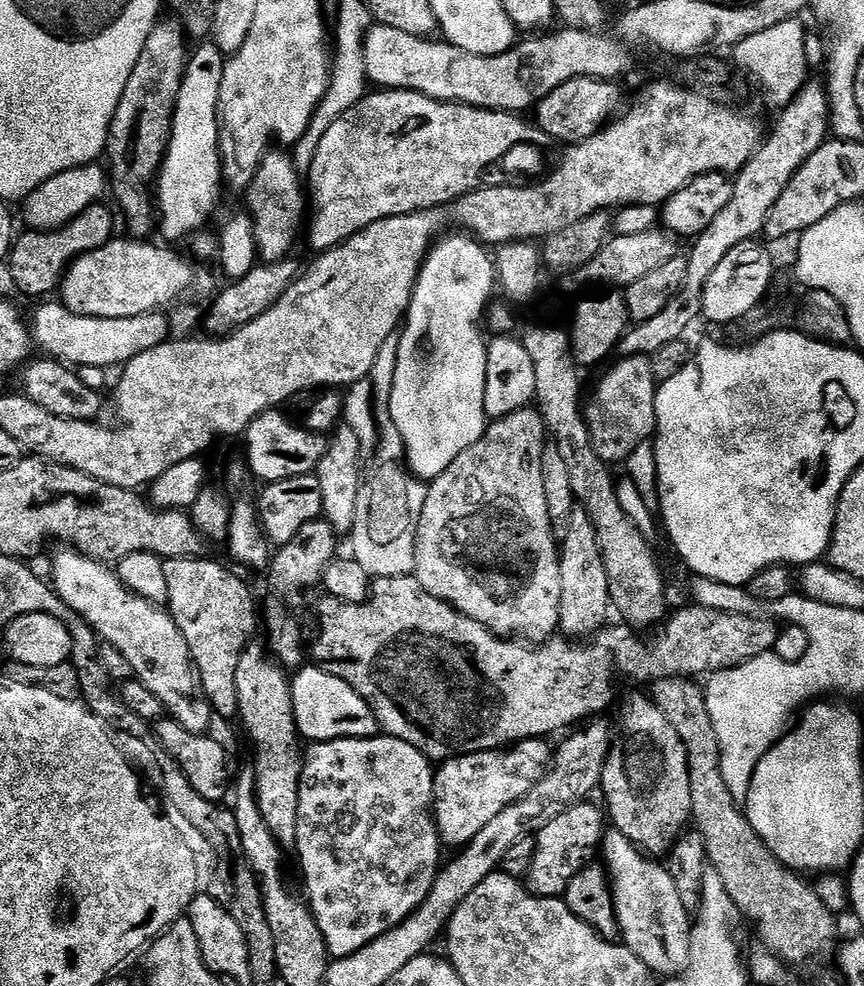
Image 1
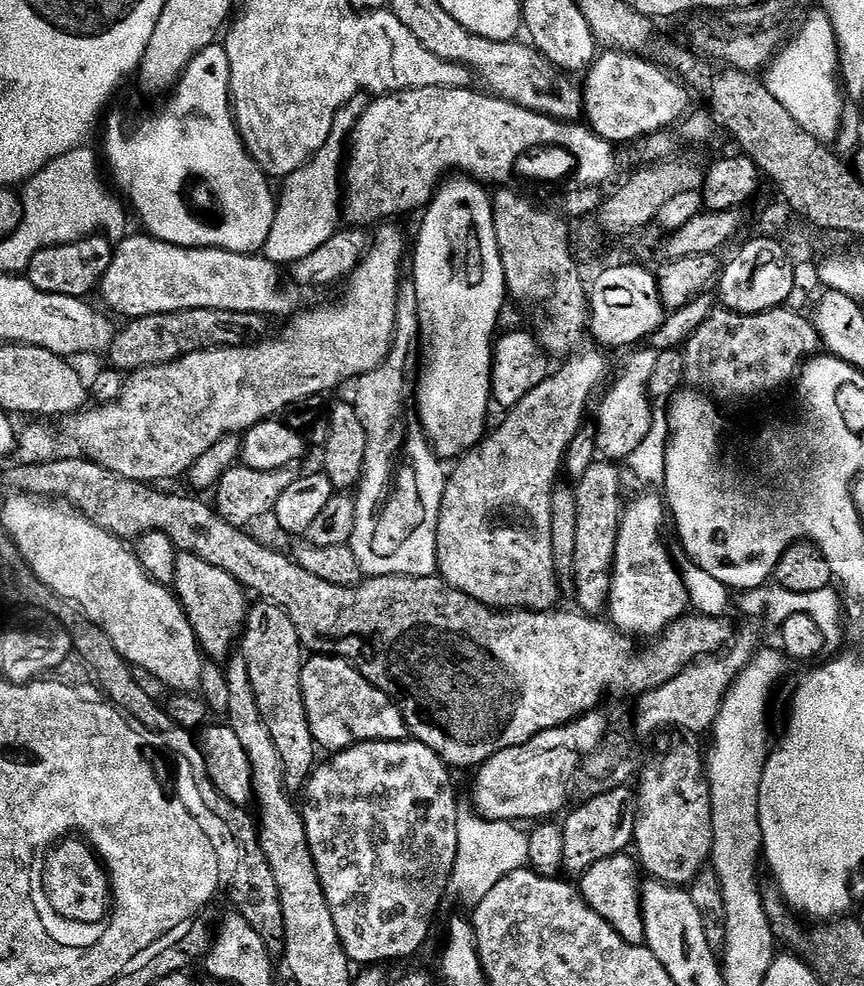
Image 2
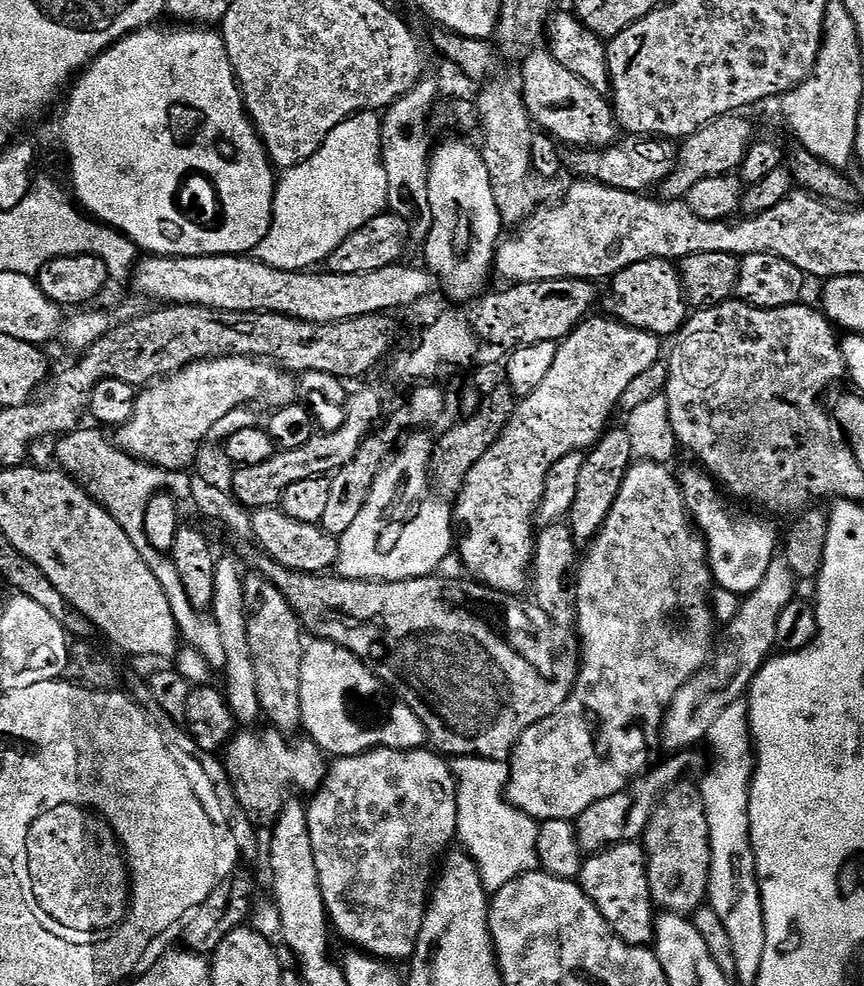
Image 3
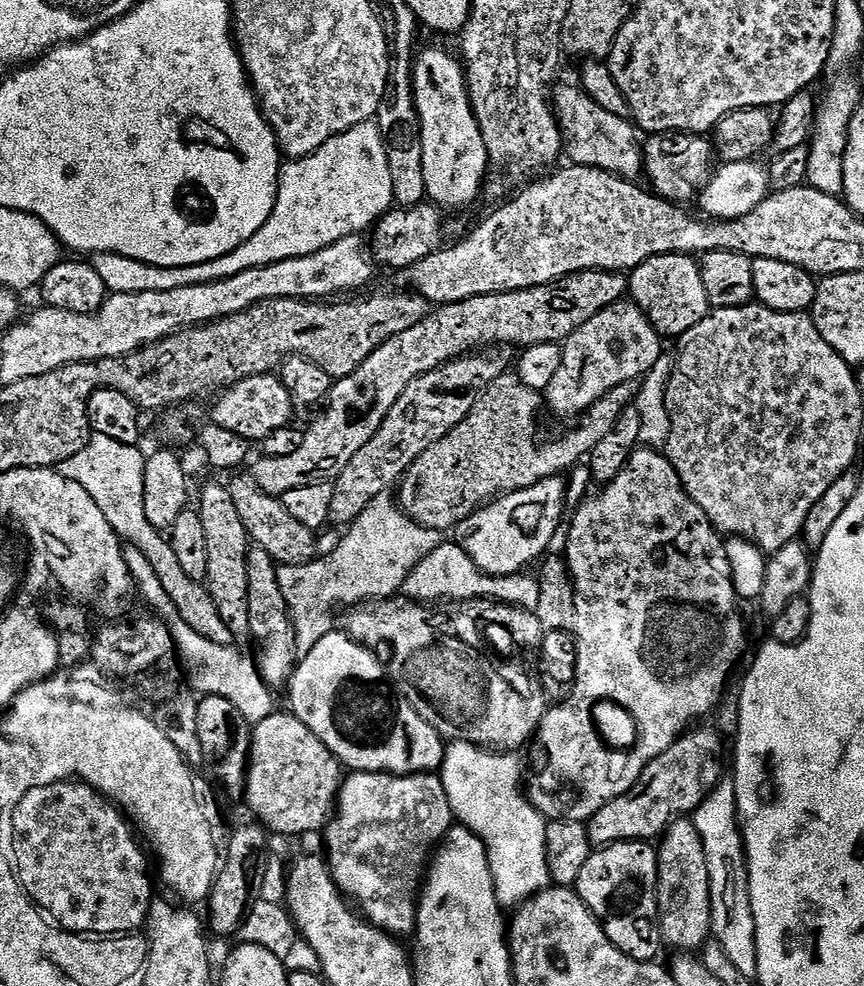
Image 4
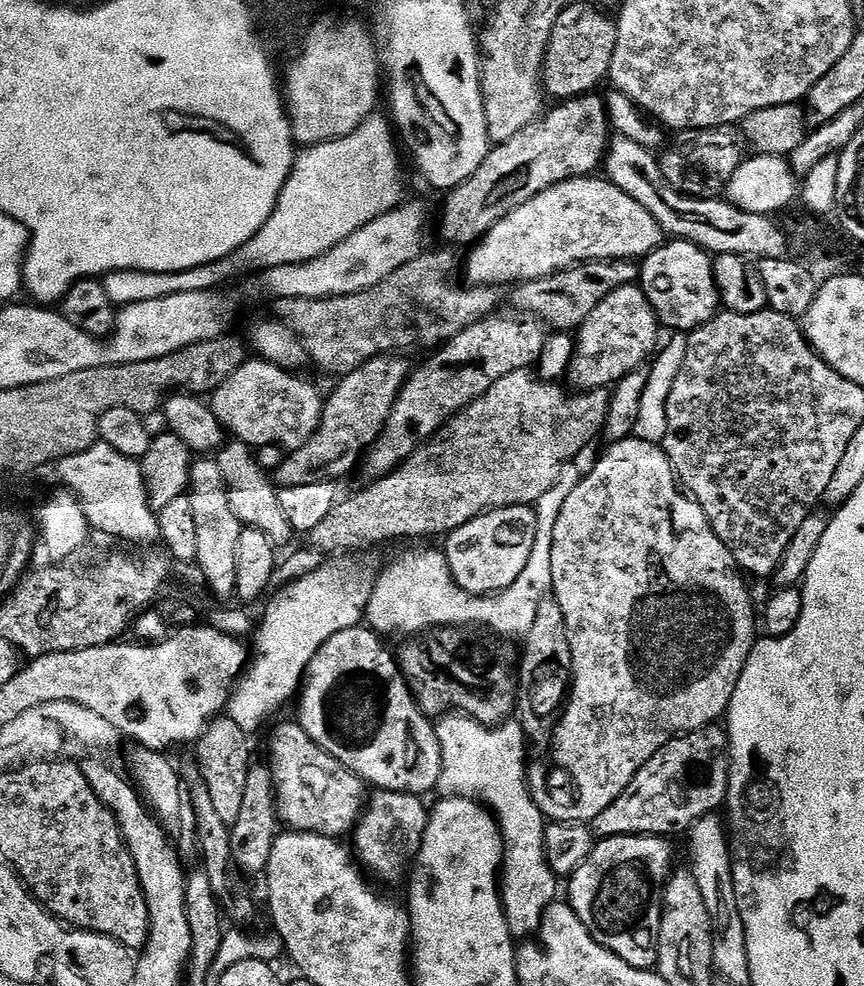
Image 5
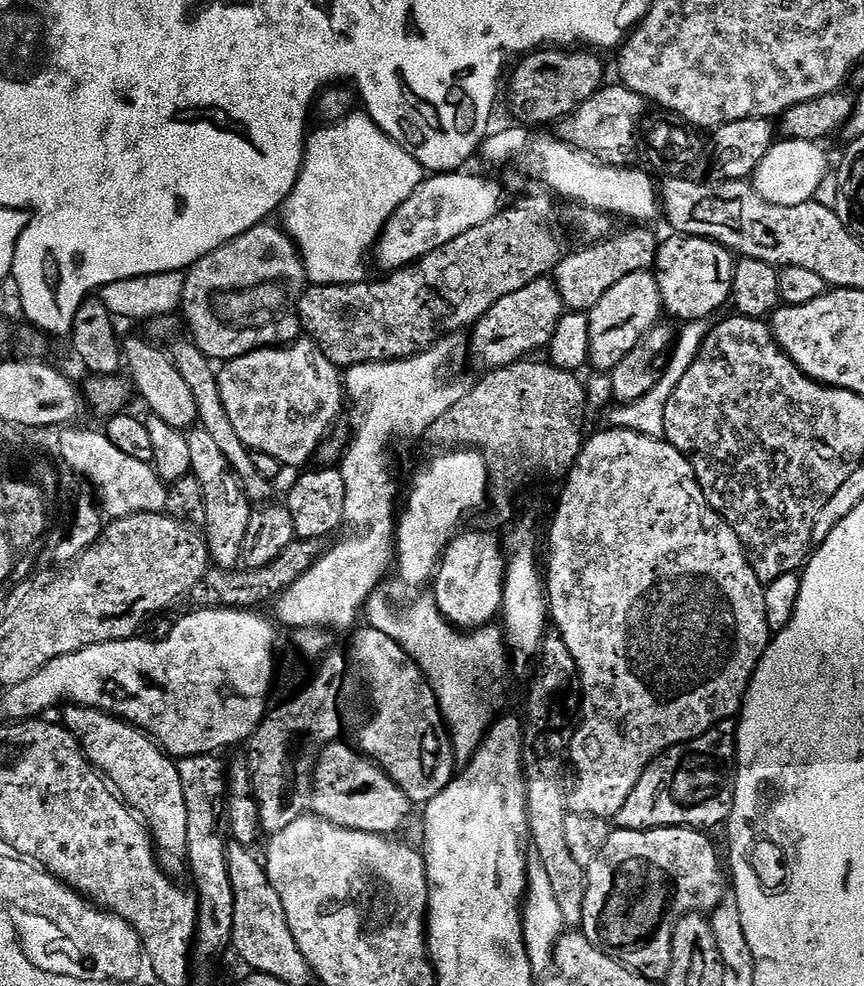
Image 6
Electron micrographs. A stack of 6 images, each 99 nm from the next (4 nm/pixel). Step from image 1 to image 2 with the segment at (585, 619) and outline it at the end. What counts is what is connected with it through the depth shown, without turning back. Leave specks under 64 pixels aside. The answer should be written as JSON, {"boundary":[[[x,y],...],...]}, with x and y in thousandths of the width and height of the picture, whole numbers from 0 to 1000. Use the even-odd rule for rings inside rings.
{"boundary":[[[690,465],[678,481],[666,488],[669,531],[666,543],[664,582],[666,616],[676,623],[694,623],[704,612],[704,599],[708,589],[708,567],[715,552],[718,525],[725,514],[718,508],[718,479],[712,470]]]}

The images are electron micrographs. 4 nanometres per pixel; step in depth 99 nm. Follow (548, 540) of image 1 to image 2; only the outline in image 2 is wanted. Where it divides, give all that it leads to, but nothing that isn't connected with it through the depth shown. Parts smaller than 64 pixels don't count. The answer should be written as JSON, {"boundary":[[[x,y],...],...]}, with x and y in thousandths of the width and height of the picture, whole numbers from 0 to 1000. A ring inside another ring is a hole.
{"boundary":[[[677,352],[675,355],[668,355],[652,366],[648,374],[640,376],[630,384],[626,389],[618,391],[604,408],[600,408],[596,414],[587,419],[588,422],[574,435],[566,437],[557,445],[550,454],[545,455],[531,468],[528,476],[522,476],[514,493],[514,508],[512,517],[507,525],[507,570],[505,575],[508,583],[521,595],[528,596],[535,602],[558,611],[565,617],[575,619],[610,619],[613,621],[632,621],[645,616],[644,604],[649,603],[648,595],[645,592],[644,580],[641,576],[640,555],[638,553],[638,505],[641,492],[645,490],[644,478],[648,479],[654,470],[654,462],[657,456],[657,450],[669,440],[671,433],[678,429],[676,422],[681,418],[681,409],[685,406],[685,401],[690,398],[690,392],[699,385],[699,380],[704,377],[704,365],[693,357],[696,354]]]}

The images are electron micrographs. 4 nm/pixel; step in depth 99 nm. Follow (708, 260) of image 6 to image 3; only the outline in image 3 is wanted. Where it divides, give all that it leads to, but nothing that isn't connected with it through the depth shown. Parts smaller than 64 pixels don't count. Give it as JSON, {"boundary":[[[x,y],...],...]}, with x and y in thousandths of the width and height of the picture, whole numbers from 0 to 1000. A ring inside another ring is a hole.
{"boundary":[[[749,264],[738,266],[713,280],[703,289],[704,297],[698,297],[698,315],[711,325],[728,329],[731,333],[755,337],[765,343],[781,342],[792,332],[799,319],[792,291],[787,285],[784,269],[775,264]],[[708,288],[708,289],[707,289]]]}

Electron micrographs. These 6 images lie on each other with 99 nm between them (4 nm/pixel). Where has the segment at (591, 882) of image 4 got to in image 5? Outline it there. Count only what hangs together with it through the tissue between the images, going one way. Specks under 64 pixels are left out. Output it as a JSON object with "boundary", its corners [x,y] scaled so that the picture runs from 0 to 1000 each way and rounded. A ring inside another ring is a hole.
{"boundary":[[[706,848],[696,851],[683,870],[656,894],[663,921],[683,934],[683,940],[696,957],[700,957],[730,982],[758,983],[762,978],[764,932],[769,929],[769,902],[779,887],[778,860],[772,851],[762,848]]]}

